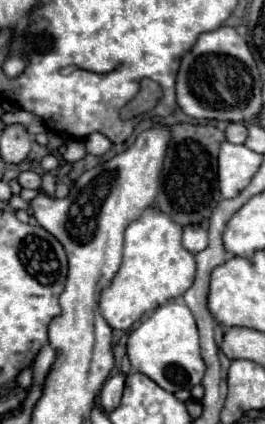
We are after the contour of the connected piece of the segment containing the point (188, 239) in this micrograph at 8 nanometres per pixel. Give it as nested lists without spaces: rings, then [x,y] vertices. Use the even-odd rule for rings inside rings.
[[[185,225],[183,227],[183,245],[191,253],[199,253],[207,247],[207,231],[201,225]]]

